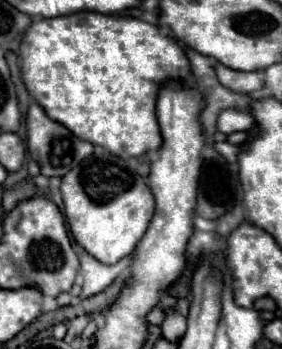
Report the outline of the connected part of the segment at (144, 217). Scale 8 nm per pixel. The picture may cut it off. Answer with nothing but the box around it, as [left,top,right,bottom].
[62,149,154,265]

